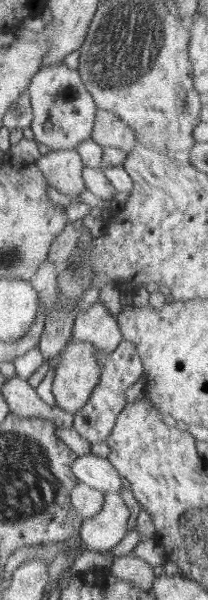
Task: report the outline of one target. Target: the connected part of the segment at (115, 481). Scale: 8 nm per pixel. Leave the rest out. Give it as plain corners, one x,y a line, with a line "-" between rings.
94,452
78,456
71,471
79,481
101,491
103,494
121,490
122,481
108,458
99,458

